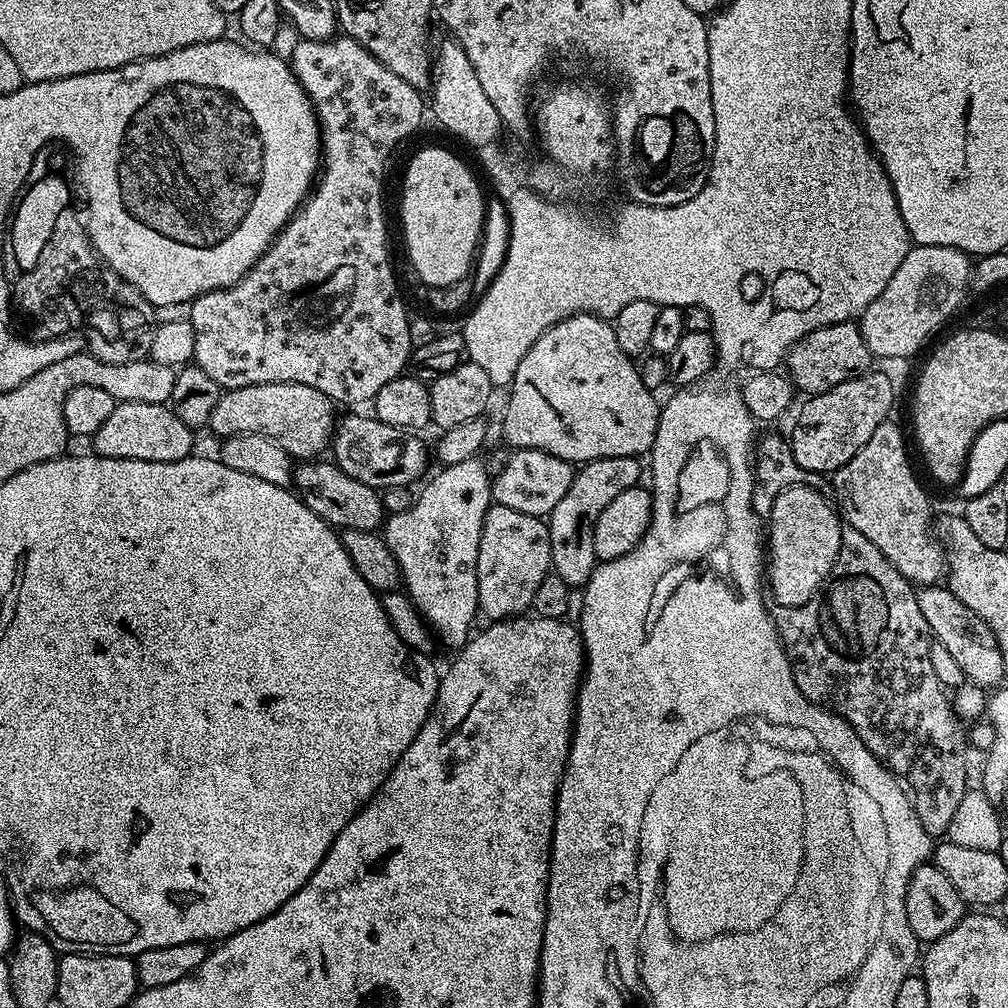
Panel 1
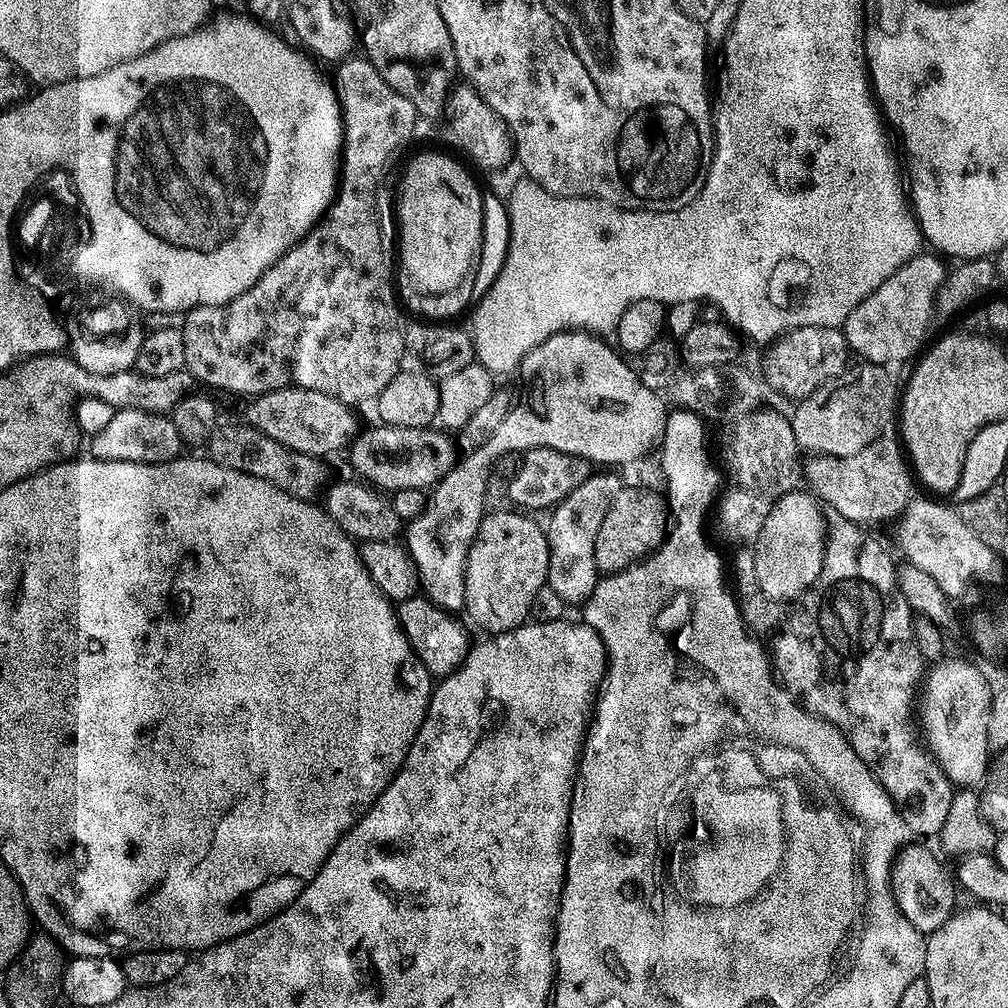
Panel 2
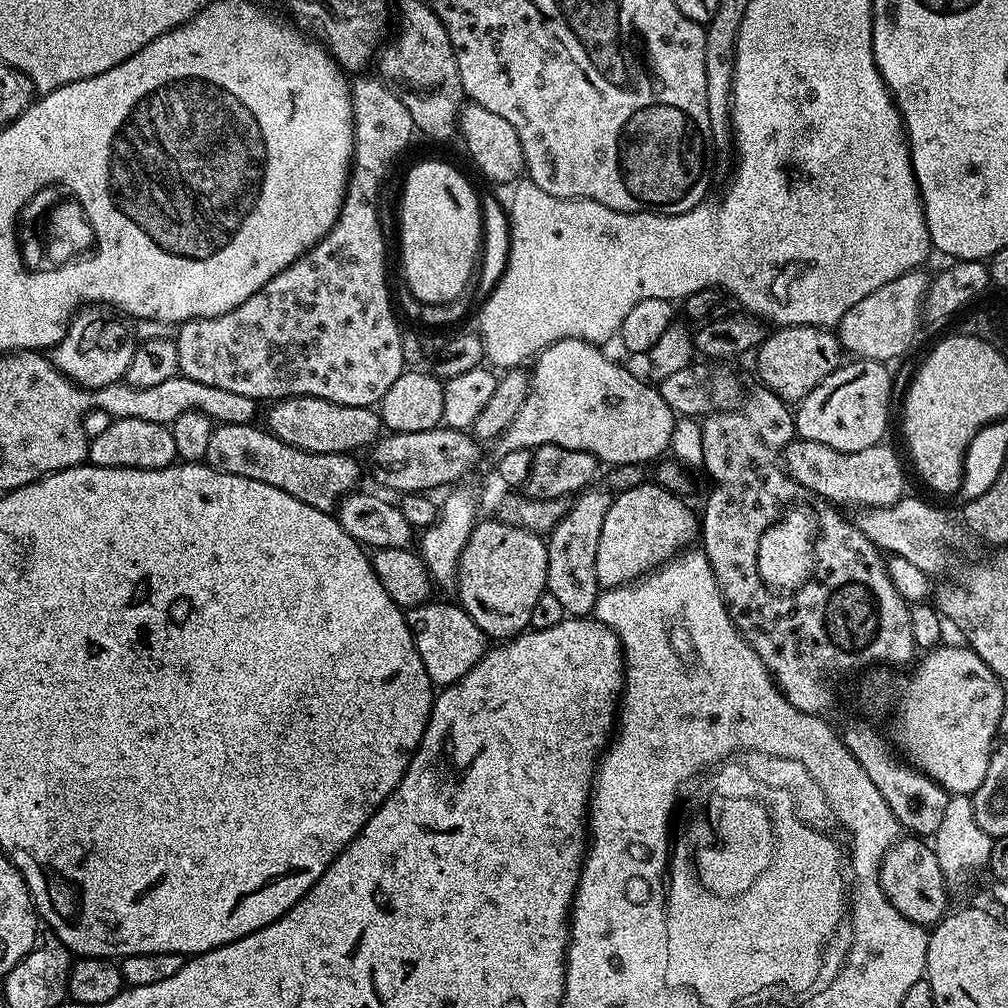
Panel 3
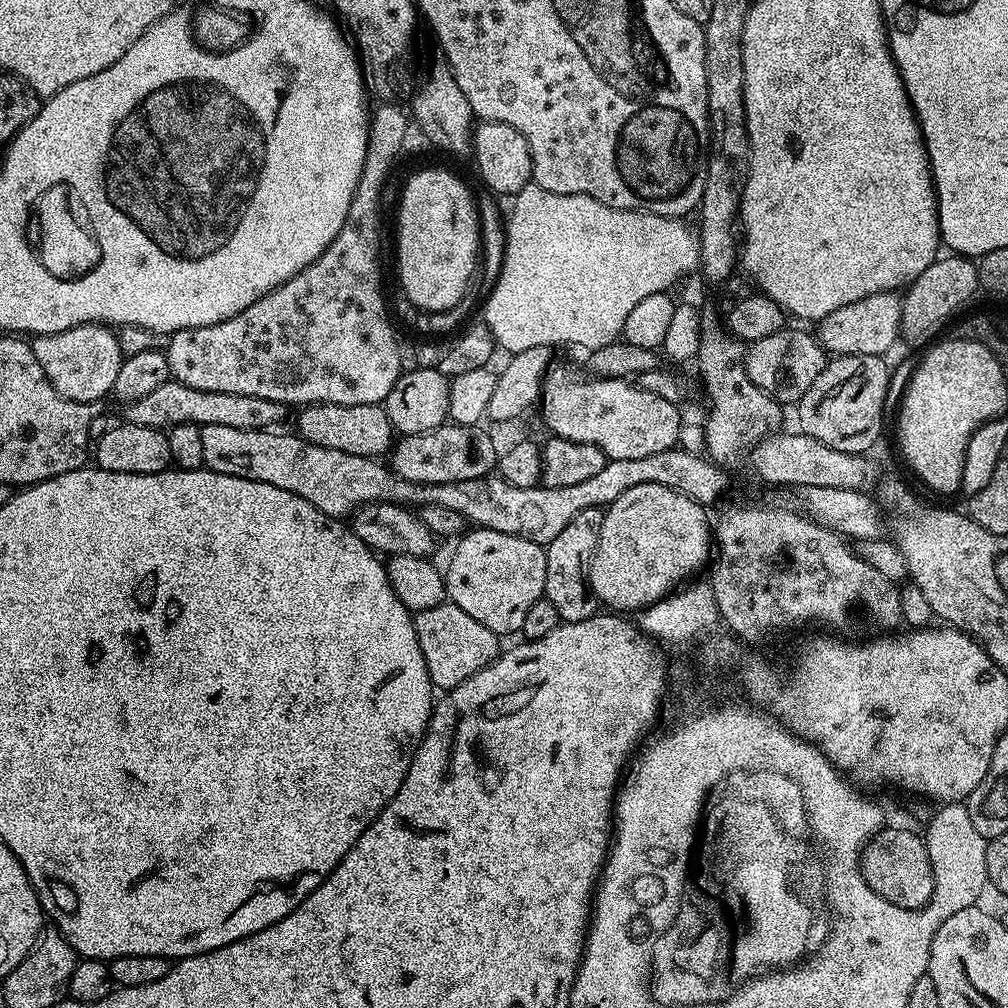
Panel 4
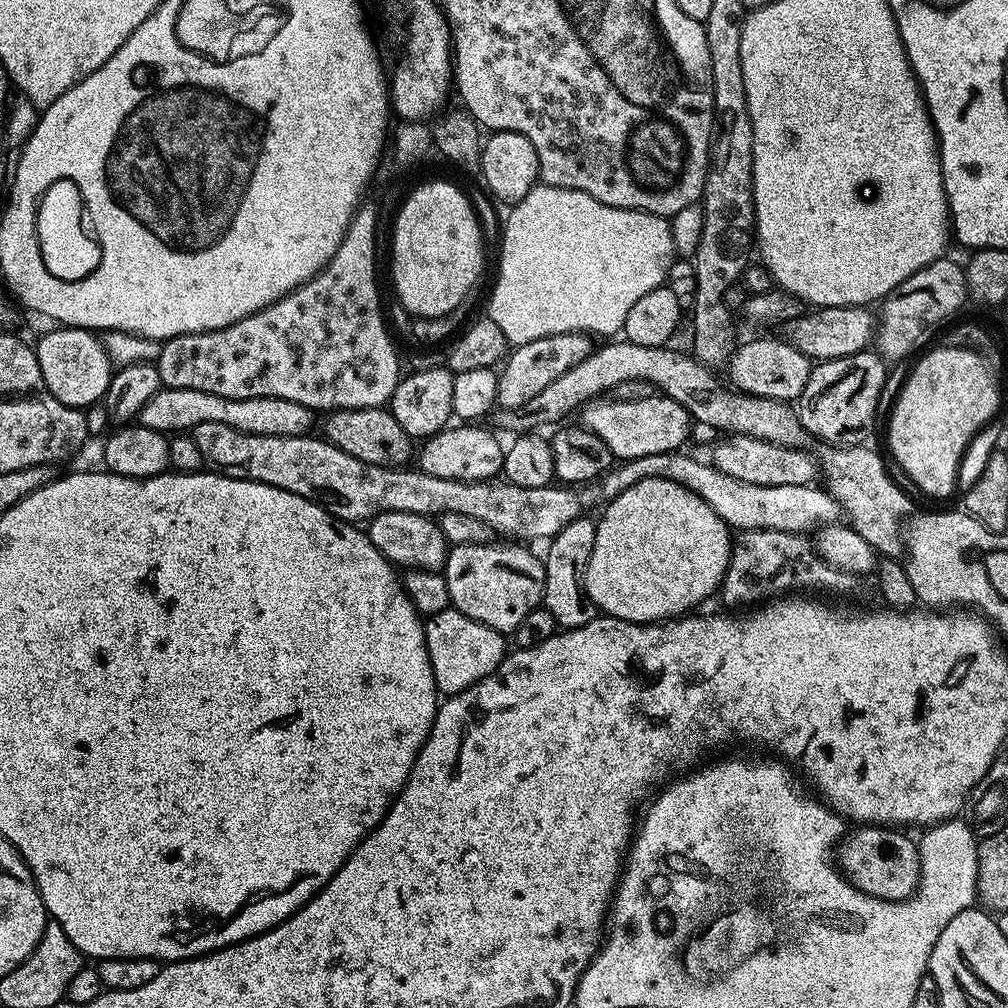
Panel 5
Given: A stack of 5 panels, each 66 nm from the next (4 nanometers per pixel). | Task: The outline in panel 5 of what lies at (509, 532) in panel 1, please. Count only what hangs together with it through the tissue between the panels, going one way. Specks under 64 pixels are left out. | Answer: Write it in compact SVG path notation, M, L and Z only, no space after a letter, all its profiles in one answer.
M500 542L504 544L458 544L449 547L448 558L444 562L443 574L450 590L451 607L462 614L490 626L496 632L515 633L518 622L530 614L530 610L541 607L544 599L544 565L539 555L531 552L531 547L520 542Z

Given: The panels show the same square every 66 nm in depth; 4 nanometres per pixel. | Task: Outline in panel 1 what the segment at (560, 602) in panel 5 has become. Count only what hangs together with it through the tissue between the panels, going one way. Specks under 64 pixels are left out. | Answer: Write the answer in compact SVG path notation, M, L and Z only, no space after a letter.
M635 456L598 458L587 461L573 475L570 490L566 490L562 502L554 506L552 515L546 520L550 534L551 571L562 578L562 582L570 586L587 584L598 563L594 554L594 526L598 522L598 514L602 514L602 510L622 494L622 490L630 490L641 483L640 463Z

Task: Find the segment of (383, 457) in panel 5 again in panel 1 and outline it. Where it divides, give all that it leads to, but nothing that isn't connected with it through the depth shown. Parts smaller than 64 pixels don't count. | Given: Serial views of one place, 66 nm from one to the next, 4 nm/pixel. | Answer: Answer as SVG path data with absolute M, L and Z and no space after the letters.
M270 382L258 386L242 386L221 391L218 406L210 414L208 424L220 438L237 436L243 432L270 438L282 446L288 455L300 462L308 462L332 443L338 423L337 405L322 390L290 382Z

